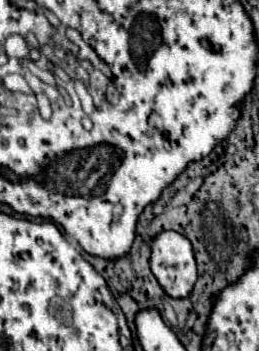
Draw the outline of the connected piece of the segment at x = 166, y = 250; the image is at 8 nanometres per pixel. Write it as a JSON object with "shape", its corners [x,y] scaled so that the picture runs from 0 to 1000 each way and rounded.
{"shape":[[[622,661],[583,695],[583,775],[660,849],[714,849],[761,792],[737,689],[683,661]]]}

